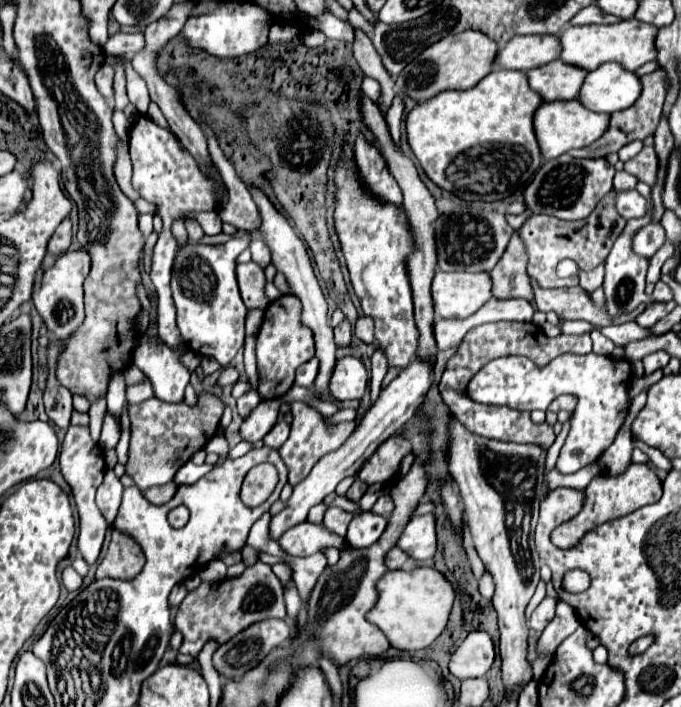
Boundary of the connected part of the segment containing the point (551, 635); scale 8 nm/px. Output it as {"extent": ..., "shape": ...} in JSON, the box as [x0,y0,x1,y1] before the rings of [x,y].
{"extent":[539,602,579,656],"shape":[[[559,602],[557,604],[557,614],[555,618],[547,624],[547,628],[543,630],[541,638],[539,638],[539,654],[547,654],[553,656],[557,646],[571,636],[577,628],[579,628],[579,618],[573,606],[569,606],[567,602]]]}

